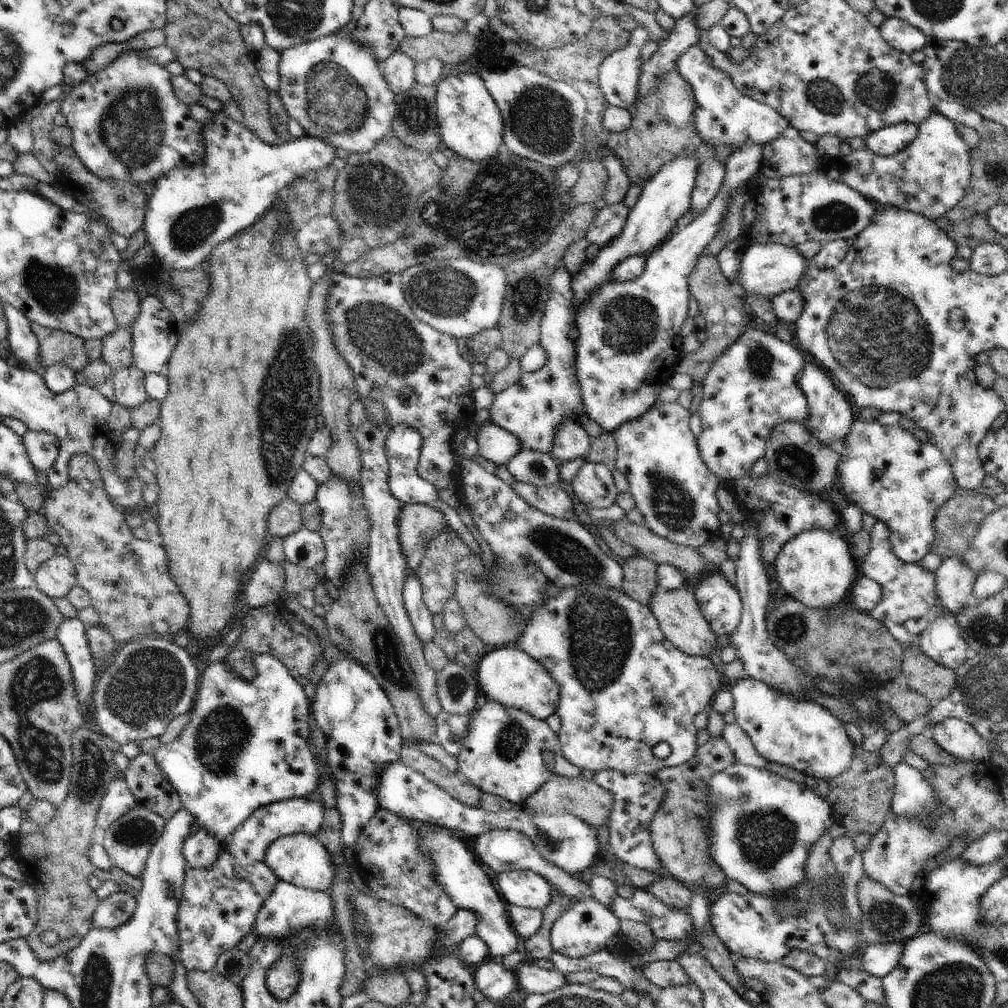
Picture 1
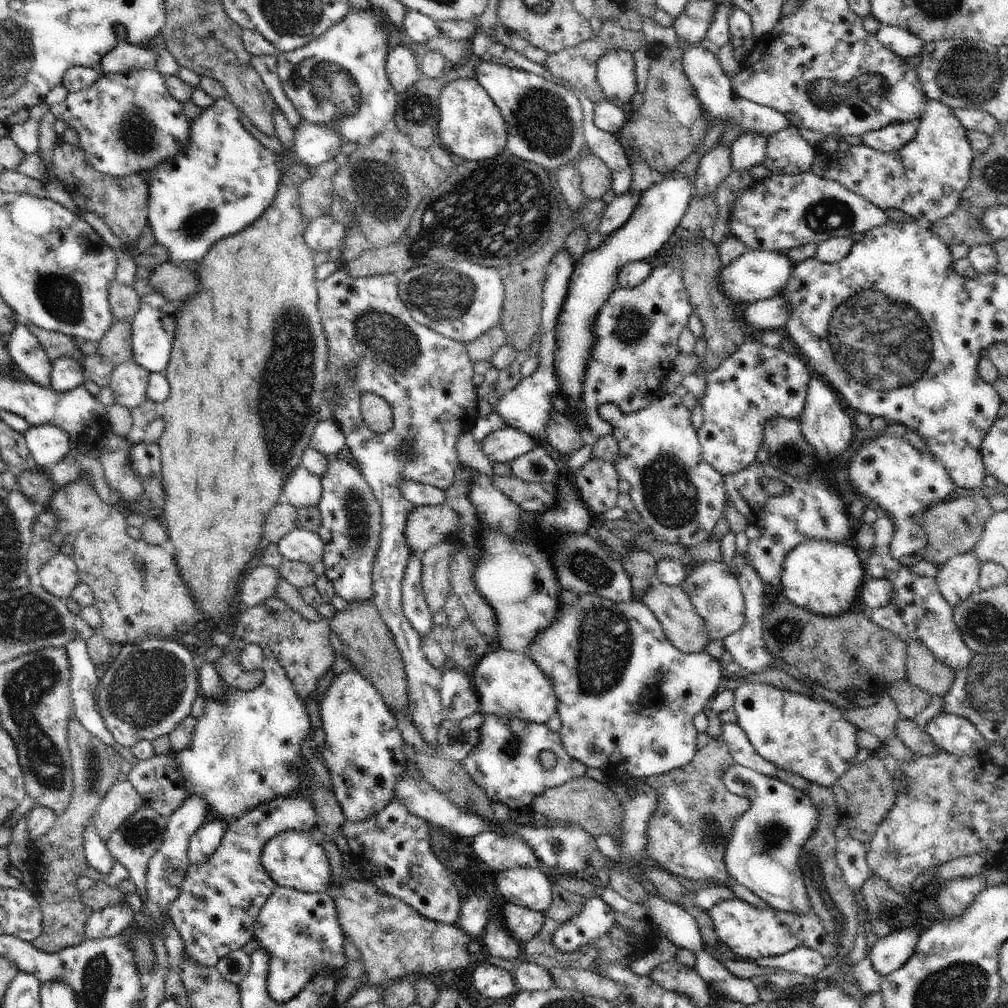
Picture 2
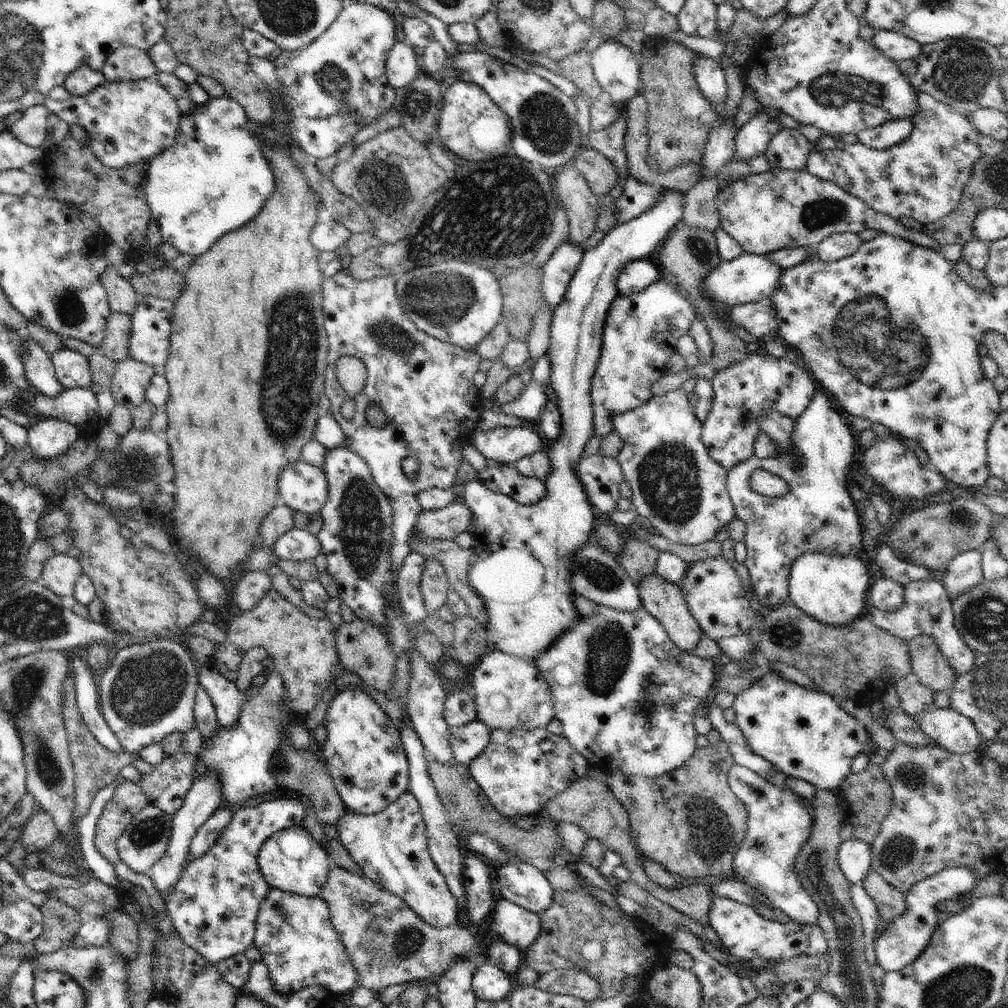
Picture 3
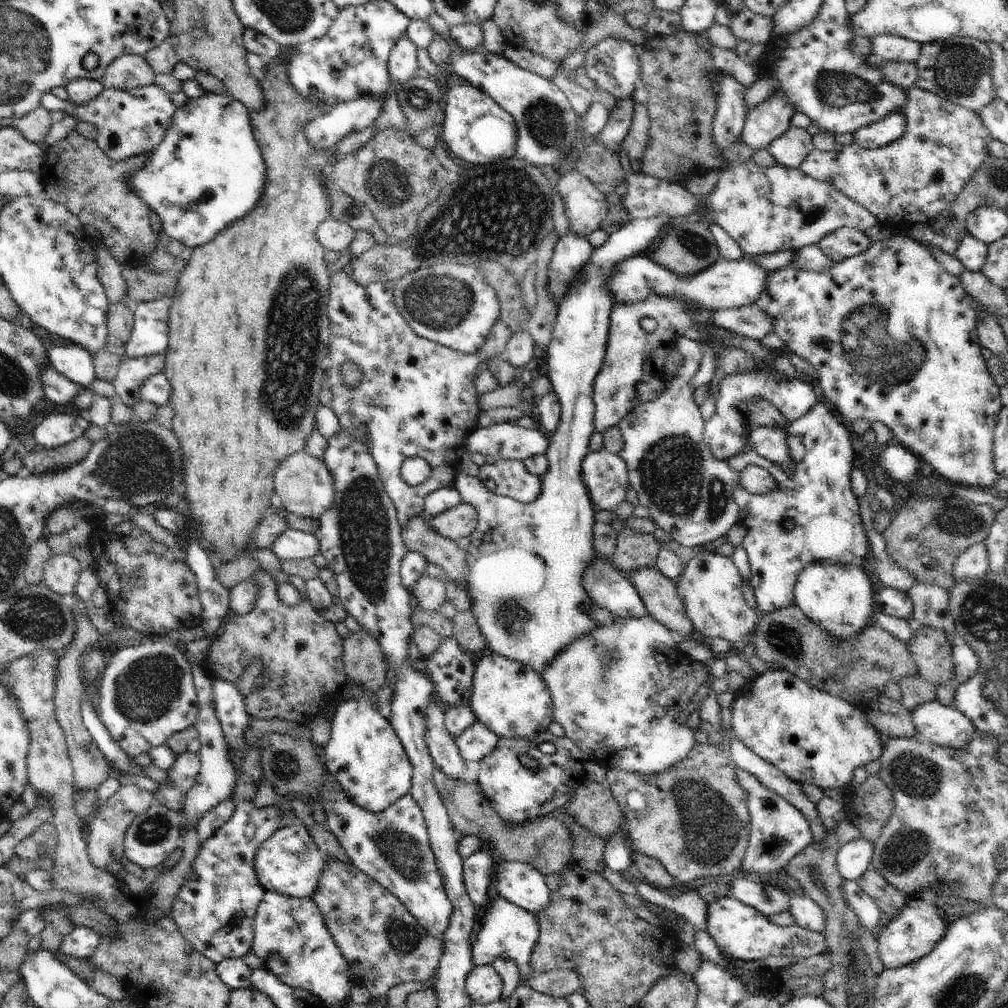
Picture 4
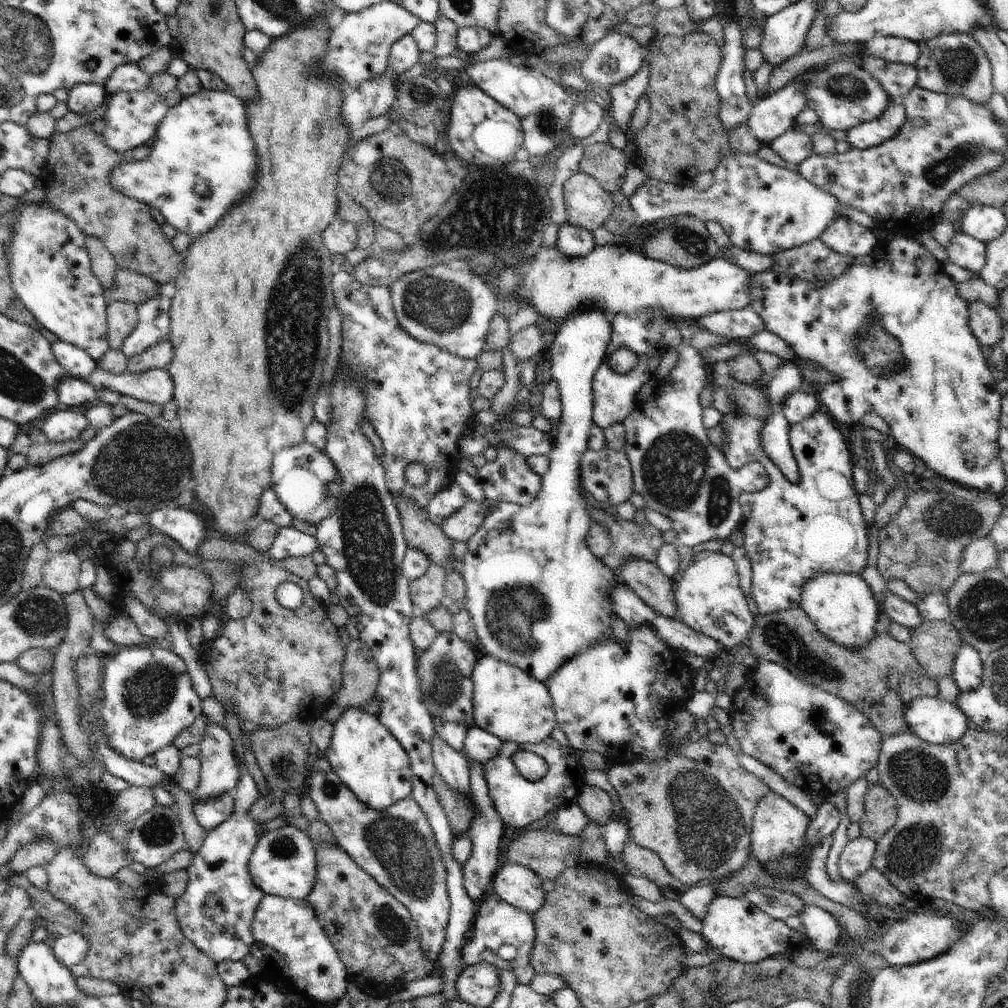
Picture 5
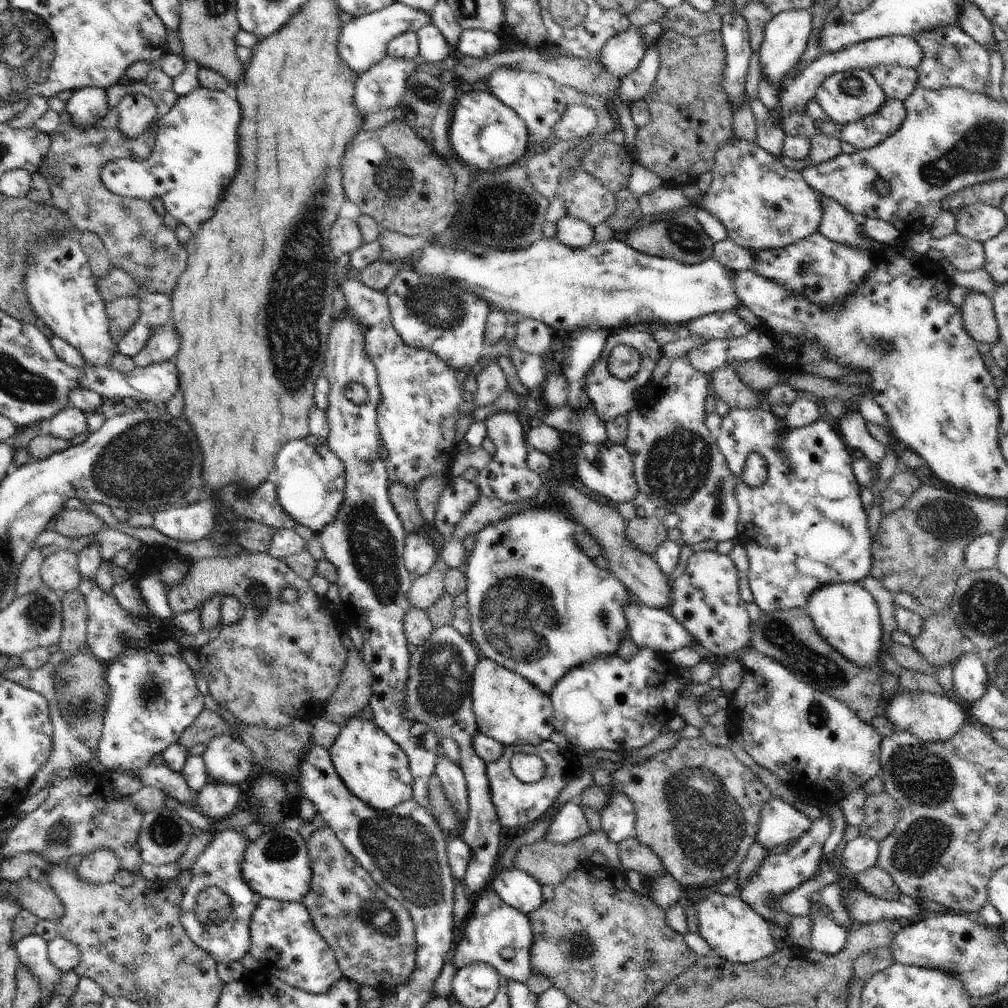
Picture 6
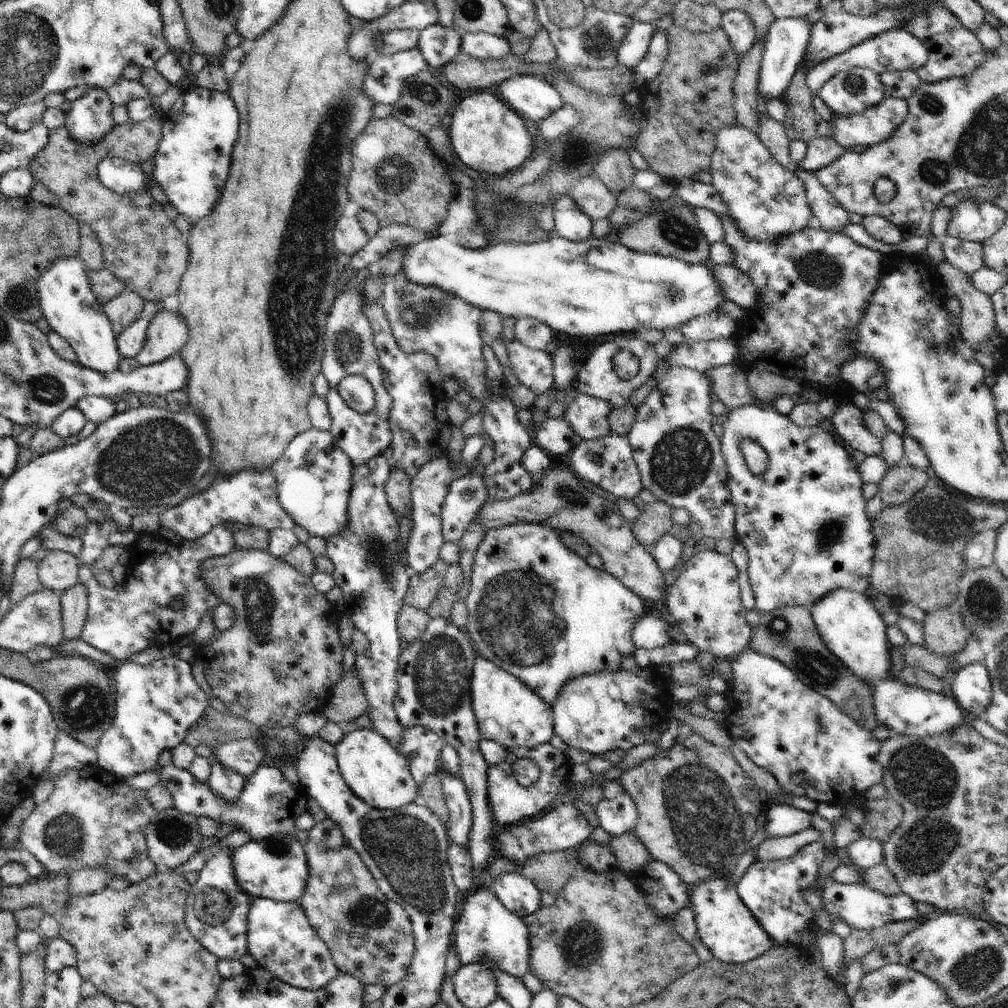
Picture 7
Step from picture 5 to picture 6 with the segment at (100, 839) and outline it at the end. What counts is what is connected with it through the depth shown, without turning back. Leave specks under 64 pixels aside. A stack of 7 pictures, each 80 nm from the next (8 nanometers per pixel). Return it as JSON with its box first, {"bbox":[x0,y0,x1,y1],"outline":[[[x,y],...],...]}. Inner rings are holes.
{"bbox":[77,849,119,885],"outline":[[[100,849],[81,860],[77,874],[87,883],[103,885],[114,881],[119,866],[118,857],[114,852],[110,849]]]}

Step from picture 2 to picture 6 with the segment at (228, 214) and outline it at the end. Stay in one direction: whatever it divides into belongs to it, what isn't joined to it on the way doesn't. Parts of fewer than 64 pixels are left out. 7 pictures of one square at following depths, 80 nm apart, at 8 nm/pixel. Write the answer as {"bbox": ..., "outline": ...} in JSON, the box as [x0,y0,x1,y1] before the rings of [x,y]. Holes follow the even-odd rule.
{"bbox":[100,87,242,234],"outline":[[[206,87],[181,96],[174,108],[156,121],[157,133],[153,151],[145,161],[132,159],[109,160],[100,171],[101,181],[104,186],[114,194],[131,199],[144,199],[150,201],[158,196],[162,199],[165,212],[176,218],[180,223],[189,226],[192,234],[197,231],[200,222],[206,222],[216,212],[218,196],[222,198],[224,190],[228,188],[230,180],[236,174],[238,166],[238,126],[242,120],[240,104],[226,96],[224,91],[213,91]]]}

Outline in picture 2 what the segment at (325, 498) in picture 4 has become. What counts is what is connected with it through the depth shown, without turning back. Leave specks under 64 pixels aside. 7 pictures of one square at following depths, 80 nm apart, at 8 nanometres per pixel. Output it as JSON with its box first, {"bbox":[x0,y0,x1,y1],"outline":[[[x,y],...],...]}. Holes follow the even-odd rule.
{"bbox":[280,464,323,508],"outline":[[[301,464],[286,480],[280,495],[280,503],[288,503],[294,508],[317,508],[323,495],[322,477],[311,473]]]}

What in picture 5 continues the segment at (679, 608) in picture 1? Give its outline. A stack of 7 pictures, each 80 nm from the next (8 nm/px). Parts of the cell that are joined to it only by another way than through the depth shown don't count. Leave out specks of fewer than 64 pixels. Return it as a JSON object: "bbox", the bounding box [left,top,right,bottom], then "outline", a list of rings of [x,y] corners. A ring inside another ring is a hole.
{"bbox":[616,559,678,619],"outline":[[[630,559],[616,570],[620,583],[630,587],[640,599],[660,615],[678,619],[674,598],[674,580],[666,576],[655,562]]]}

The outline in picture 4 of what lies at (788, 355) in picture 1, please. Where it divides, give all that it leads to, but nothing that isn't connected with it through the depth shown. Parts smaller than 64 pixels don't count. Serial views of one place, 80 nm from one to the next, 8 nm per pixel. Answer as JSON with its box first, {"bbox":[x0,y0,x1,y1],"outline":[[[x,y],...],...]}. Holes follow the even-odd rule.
{"bbox":[704,368,818,461],"outline":[[[755,368],[750,373],[740,373],[737,375],[727,375],[723,382],[719,384],[719,394],[717,396],[716,415],[705,423],[704,440],[710,447],[713,455],[717,459],[727,461],[731,456],[737,455],[746,445],[750,432],[755,427],[750,422],[749,414],[746,410],[751,400],[766,399],[787,418],[789,423],[798,420],[808,414],[812,408],[818,404],[818,398],[812,386],[802,379],[788,381],[778,381],[774,368],[764,368],[760,371]]]}

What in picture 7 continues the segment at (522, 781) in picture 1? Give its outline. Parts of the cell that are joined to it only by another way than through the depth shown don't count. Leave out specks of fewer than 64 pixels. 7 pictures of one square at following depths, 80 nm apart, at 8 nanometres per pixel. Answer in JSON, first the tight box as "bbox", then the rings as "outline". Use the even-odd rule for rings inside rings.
{"bbox":[487,742,572,827],"outline":[[[550,742],[533,749],[527,749],[526,747],[507,749],[506,760],[503,760],[499,765],[489,767],[487,770],[487,801],[490,803],[493,812],[494,824],[502,824],[502,826],[507,827],[540,814],[556,798],[558,787],[562,784],[562,781],[569,780],[570,774],[572,774],[571,762],[567,754],[558,750]],[[520,759],[533,760],[541,769],[540,778],[531,787],[524,788],[516,780],[513,766]]]}

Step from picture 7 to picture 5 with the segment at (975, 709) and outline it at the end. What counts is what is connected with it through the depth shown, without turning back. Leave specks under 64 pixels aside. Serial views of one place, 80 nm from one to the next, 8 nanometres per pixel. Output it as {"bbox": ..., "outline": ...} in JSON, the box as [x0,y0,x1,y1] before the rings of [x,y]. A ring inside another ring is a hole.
{"bbox":[951,642,983,693],"outline":[[[962,642],[951,672],[961,693],[973,691],[983,683],[983,656],[973,646]]]}

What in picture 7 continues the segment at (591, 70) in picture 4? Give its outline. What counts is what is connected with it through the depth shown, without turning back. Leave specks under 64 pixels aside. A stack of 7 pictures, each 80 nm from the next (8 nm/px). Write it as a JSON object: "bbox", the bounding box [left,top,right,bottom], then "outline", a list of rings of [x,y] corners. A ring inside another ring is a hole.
{"bbox":[617,23,654,69],"outline":[[[633,23],[628,34],[621,40],[617,52],[617,64],[635,69],[636,65],[644,58],[654,31],[654,23]]]}

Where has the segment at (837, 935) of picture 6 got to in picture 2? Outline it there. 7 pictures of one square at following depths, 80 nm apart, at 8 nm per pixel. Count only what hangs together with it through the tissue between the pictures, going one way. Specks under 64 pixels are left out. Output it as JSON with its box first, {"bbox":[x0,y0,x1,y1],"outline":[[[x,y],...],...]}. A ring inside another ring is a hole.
{"bbox":[723,763,819,915],"outline":[[[735,763],[723,776],[725,787],[735,795],[750,801],[748,810],[737,821],[727,840],[727,851],[724,857],[731,882],[742,884],[765,900],[772,909],[791,915],[805,915],[813,910],[811,898],[807,893],[802,869],[798,861],[810,835],[814,832],[819,821],[819,812],[812,799],[801,790],[782,782],[778,778],[770,778],[752,770],[751,768]]]}

